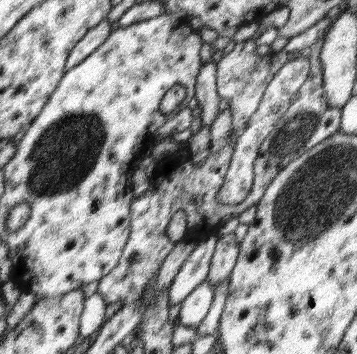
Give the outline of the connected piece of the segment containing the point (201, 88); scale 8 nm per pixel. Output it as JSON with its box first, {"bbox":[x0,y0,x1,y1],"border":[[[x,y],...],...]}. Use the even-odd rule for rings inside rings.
{"bbox":[194,59,222,126],"border":[[[213,59],[202,63],[197,75],[194,92],[198,105],[201,106],[202,126],[210,126],[219,114],[219,101],[222,99],[216,89],[216,64]]]}

